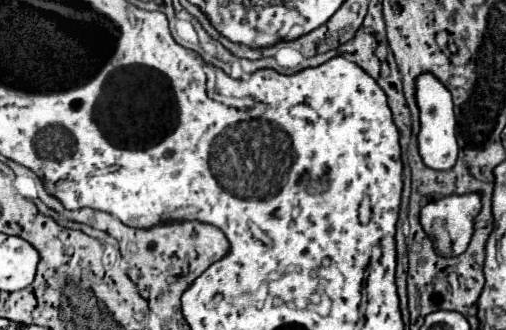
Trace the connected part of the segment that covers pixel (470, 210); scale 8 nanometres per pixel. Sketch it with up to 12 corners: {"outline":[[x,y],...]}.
{"outline":[[432,197],[420,211],[420,225],[432,231],[442,217],[452,257],[466,251],[480,197]]}

